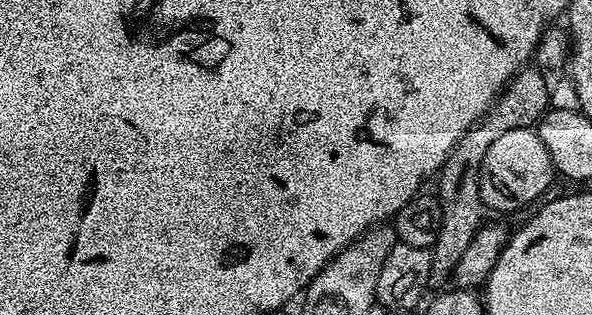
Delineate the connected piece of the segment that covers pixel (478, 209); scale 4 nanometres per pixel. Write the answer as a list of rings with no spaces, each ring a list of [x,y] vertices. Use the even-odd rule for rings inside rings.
[[[537,67],[519,70],[509,80],[500,97],[485,112],[485,116],[465,133],[463,139],[459,139],[459,143],[438,172],[435,178],[435,196],[441,202],[441,226],[437,241],[431,250],[432,280],[434,277],[437,281],[448,282],[452,278],[455,263],[463,259],[463,251],[467,251],[471,239],[475,239],[477,230],[486,220],[487,210],[479,195],[479,178],[487,147],[491,147],[491,143],[495,143],[495,139],[499,139],[499,135],[506,131],[536,126],[550,108],[549,85],[544,76],[546,77],[546,74]]]

